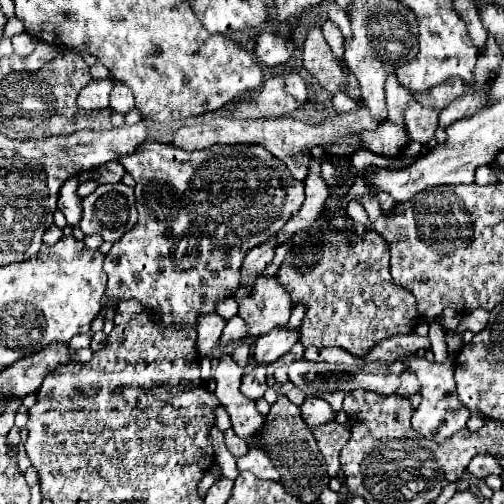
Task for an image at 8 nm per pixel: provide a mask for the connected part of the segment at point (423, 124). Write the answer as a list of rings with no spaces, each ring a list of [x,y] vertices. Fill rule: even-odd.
[[[412,100],[404,112],[404,124],[410,140],[416,140],[420,144],[432,140],[438,128],[438,114],[438,110],[426,110],[416,100]]]

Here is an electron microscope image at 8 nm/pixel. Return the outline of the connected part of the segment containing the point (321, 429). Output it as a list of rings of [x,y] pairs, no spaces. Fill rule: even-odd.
[[[328,422],[320,424],[320,426],[314,426],[310,430],[312,430],[312,434],[316,438],[316,444],[318,444],[318,450],[324,458],[324,462],[326,462],[328,474],[336,476],[338,470],[340,470],[338,454],[344,448],[344,444],[350,440],[350,428],[342,426],[338,422]]]

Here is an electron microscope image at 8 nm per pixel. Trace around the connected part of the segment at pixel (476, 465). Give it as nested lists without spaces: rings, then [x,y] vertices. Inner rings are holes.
[[[489,454],[476,455],[469,465],[467,471],[478,479],[484,479],[489,475],[501,475],[502,467],[499,465],[495,457]]]

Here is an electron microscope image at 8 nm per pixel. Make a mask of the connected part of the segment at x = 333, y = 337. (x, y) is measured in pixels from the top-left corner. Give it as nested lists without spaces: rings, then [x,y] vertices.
[[[324,212],[310,228],[300,230],[292,236],[292,248],[280,264],[276,276],[280,276],[280,284],[288,288],[294,306],[306,306],[300,330],[300,342],[304,346],[338,346],[354,356],[364,356],[376,342],[394,334],[410,334],[416,328],[416,324],[420,322],[416,300],[408,290],[392,282],[388,258],[384,258],[384,248],[380,248],[376,240],[380,238],[372,232],[366,232],[364,236],[350,236],[350,232],[332,232],[332,228],[328,228],[328,220],[324,220]]]

